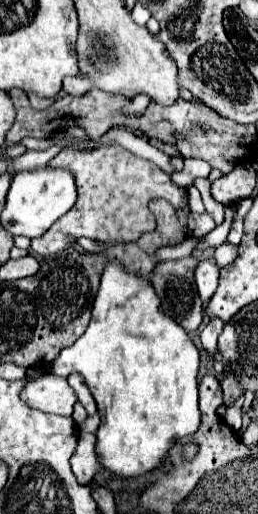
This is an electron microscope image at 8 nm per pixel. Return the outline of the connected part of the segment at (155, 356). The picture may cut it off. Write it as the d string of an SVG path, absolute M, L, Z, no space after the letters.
M109 263L93 303L93 319L71 347L51 363L51 373L81 373L97 401L101 425L95 453L103 469L121 479L147 475L161 467L171 445L201 425L197 405L199 351L189 335L159 309L161 301L147 281Z

